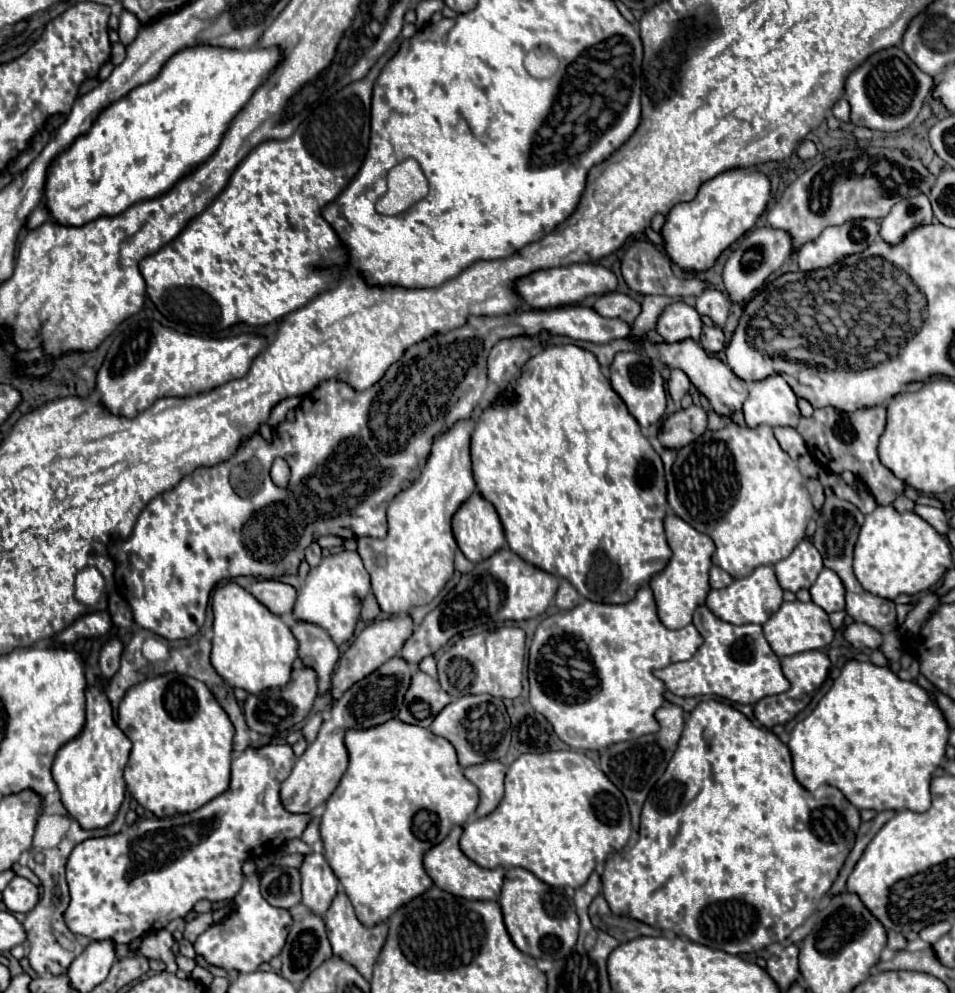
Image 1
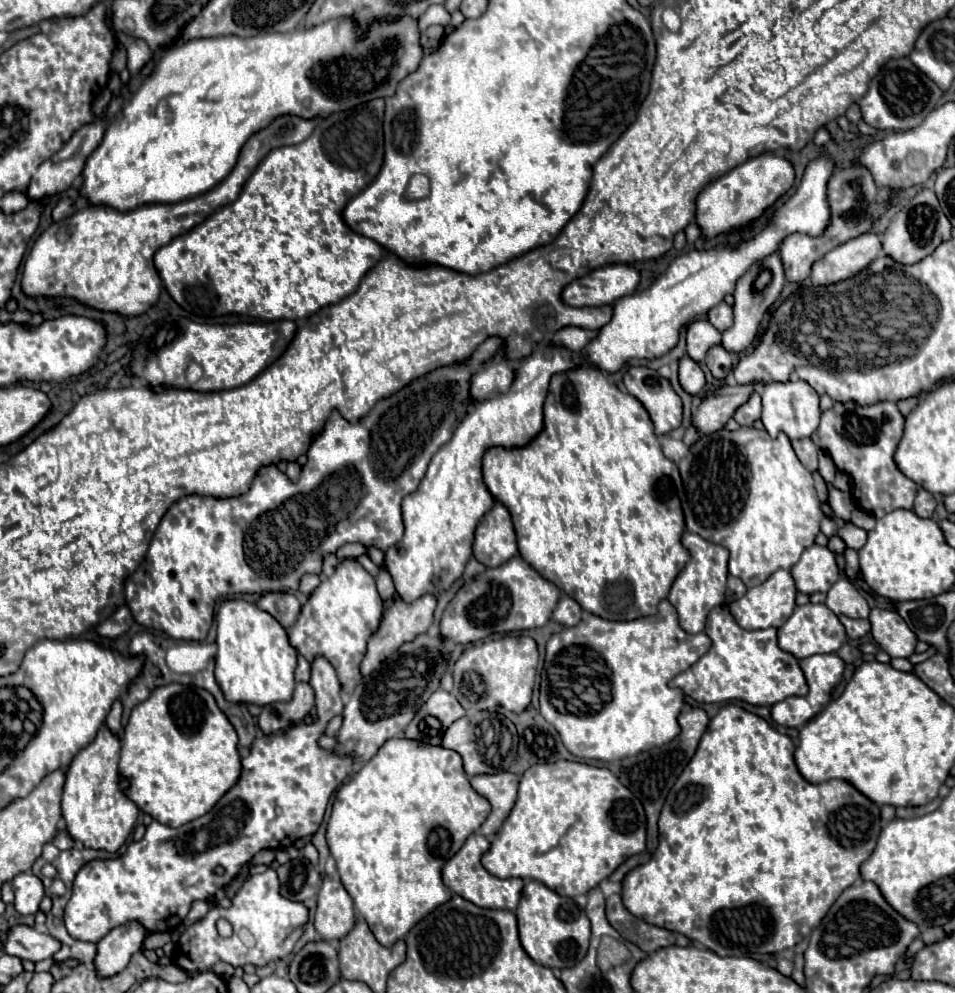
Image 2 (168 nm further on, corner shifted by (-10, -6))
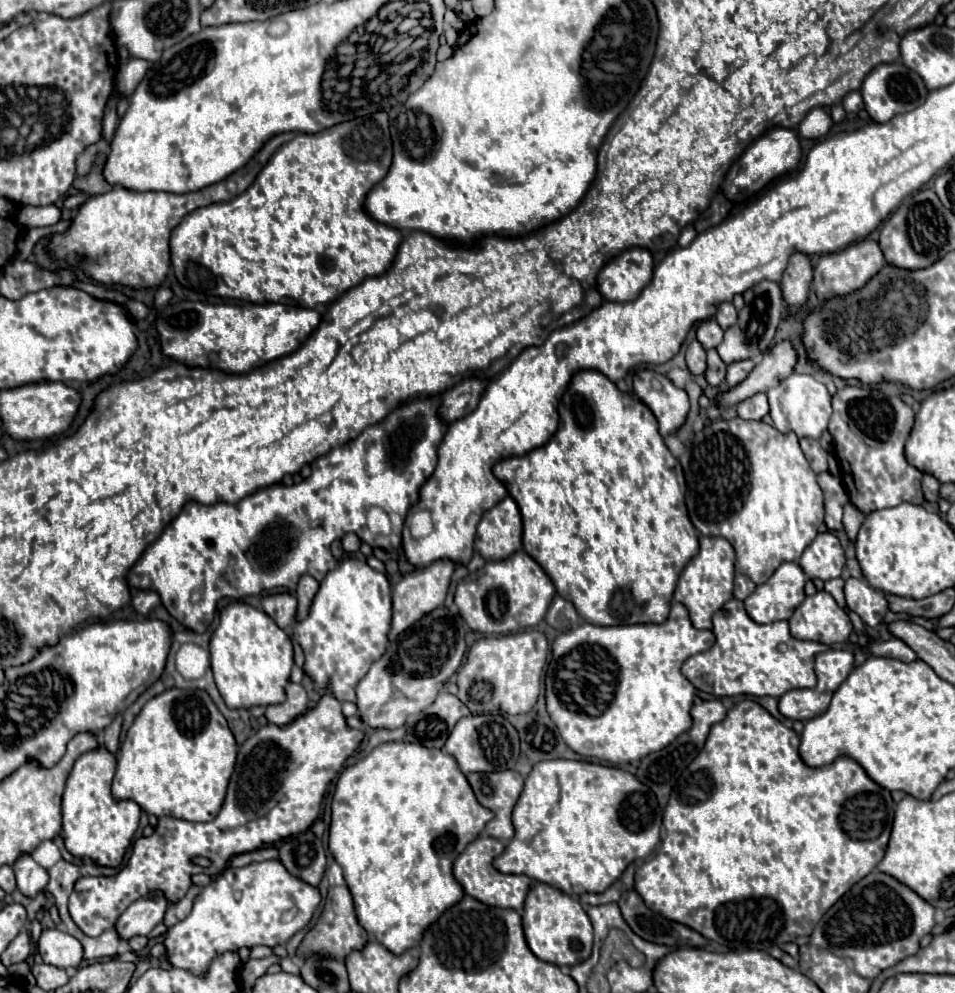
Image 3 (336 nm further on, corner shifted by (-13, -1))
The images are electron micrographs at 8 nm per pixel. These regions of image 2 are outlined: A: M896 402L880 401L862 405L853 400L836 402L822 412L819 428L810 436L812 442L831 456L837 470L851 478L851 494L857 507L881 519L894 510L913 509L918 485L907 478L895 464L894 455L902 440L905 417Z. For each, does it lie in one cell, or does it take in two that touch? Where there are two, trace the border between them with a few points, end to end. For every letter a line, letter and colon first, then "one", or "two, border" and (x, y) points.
A: one

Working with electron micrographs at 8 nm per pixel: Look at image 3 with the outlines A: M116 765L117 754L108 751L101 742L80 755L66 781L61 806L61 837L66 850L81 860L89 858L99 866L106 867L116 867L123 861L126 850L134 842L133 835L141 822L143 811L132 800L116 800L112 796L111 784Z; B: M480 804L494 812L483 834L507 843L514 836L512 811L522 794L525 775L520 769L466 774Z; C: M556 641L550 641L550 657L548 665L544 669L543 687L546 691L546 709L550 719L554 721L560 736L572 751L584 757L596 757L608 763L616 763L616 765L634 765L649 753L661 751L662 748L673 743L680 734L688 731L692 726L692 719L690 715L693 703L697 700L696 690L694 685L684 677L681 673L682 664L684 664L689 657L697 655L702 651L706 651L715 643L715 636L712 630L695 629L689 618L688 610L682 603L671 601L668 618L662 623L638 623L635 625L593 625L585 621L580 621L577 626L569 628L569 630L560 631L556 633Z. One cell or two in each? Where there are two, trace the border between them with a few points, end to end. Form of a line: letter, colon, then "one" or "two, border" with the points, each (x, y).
A: one
B: one
C: one

